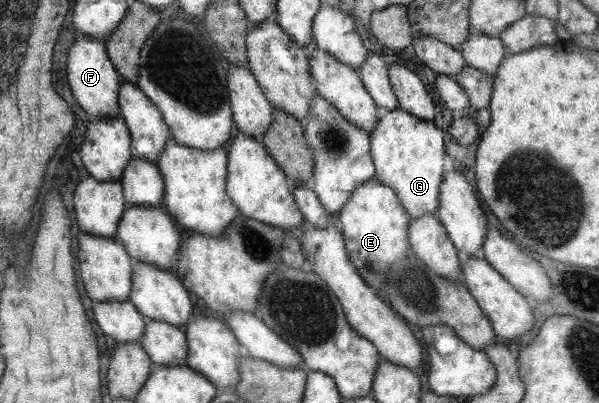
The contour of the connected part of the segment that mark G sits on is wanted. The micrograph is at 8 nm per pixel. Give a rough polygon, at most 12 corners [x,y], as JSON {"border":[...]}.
{"border":[[399,107],[371,133],[375,178],[434,214],[443,132]]}

